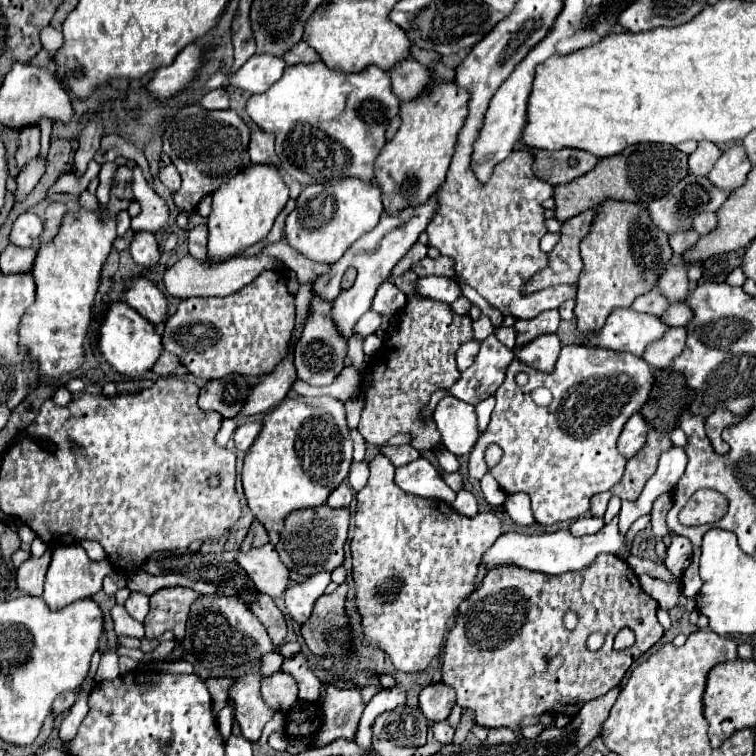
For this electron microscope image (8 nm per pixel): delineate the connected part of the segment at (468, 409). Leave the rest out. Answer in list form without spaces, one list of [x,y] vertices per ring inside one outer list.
[[[443,397],[435,411],[433,421],[441,435],[441,443],[453,455],[469,455],[477,441],[477,415],[473,405],[455,397]]]

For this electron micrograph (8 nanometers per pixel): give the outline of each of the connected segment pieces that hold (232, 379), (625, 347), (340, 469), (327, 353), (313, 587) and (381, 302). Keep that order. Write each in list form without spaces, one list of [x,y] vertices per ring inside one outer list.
[[[227,375],[207,381],[199,393],[199,407],[203,411],[217,411],[223,419],[235,417],[245,405],[249,385],[241,375]]]
[[[615,309],[601,331],[589,333],[581,339],[581,345],[605,347],[613,351],[627,351],[643,355],[645,347],[661,339],[669,327],[655,315],[637,313],[633,309]]]
[[[289,393],[273,411],[261,421],[261,433],[249,447],[243,465],[243,489],[253,515],[265,525],[267,531],[281,531],[283,521],[291,511],[305,507],[319,507],[327,501],[329,493],[347,477],[353,455],[353,441],[345,421],[345,407],[335,397],[303,397]]]
[[[321,299],[313,301],[313,317],[305,325],[305,331],[295,347],[295,369],[297,377],[307,381],[309,385],[329,385],[333,379],[341,373],[343,361],[347,357],[347,341],[337,333],[337,327],[333,325],[333,319],[329,317],[331,303],[325,303]]]
[[[317,573],[303,583],[297,583],[285,591],[285,605],[299,625],[305,623],[313,611],[315,601],[325,593],[325,587],[331,583],[331,573]]]
[[[385,281],[385,283],[377,289],[377,293],[375,293],[375,297],[373,297],[371,311],[377,311],[377,313],[381,313],[381,315],[383,315],[383,313],[397,315],[397,313],[403,311],[405,303],[407,303],[405,293],[403,293],[401,289],[397,289],[391,281]]]

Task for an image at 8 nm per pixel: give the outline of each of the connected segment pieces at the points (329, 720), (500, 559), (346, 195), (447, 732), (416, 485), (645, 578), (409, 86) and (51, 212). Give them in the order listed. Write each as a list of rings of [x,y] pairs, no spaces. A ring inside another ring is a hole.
[[[325,683],[319,697],[321,697],[319,703],[323,705],[323,713],[325,713],[325,715],[323,715],[325,725],[321,725],[319,733],[315,733],[313,745],[323,747],[323,745],[327,745],[329,741],[335,741],[335,739],[339,739],[339,737],[353,739],[355,733],[357,733],[357,725],[359,725],[363,707],[365,707],[363,701],[361,701],[361,697],[359,697],[359,691],[355,691],[355,689],[337,689],[337,687],[331,687],[329,683]]]
[[[615,517],[611,523],[607,523],[599,533],[585,535],[585,537],[573,537],[569,529],[557,529],[543,535],[523,535],[523,533],[503,533],[481,557],[481,567],[485,571],[491,571],[501,565],[513,565],[529,571],[539,571],[545,575],[561,575],[567,571],[579,571],[595,561],[599,553],[611,553],[611,555],[623,555],[625,549],[625,537],[619,533],[619,517]]]
[[[349,179],[337,185],[309,185],[297,197],[297,207],[285,223],[285,237],[291,247],[313,261],[335,263],[367,231],[371,231],[383,213],[381,187],[377,181]]]
[[[441,721],[441,723],[433,723],[433,735],[437,741],[441,741],[443,745],[445,743],[451,743],[453,735],[455,735],[455,727],[451,727],[447,721]]]
[[[421,457],[409,465],[397,467],[395,483],[403,491],[413,493],[413,495],[435,497],[435,499],[441,499],[447,503],[455,501],[455,493],[445,485],[439,471],[427,459],[421,459]]]
[[[639,575],[639,583],[643,587],[645,593],[649,593],[657,605],[665,611],[673,609],[679,601],[679,595],[681,595],[681,585],[679,581],[663,581],[663,579],[657,579],[657,577],[651,577],[651,575]]]
[[[401,61],[389,71],[391,77],[391,89],[401,101],[411,101],[413,97],[419,97],[425,91],[425,85],[429,83],[427,67],[417,61]]]
[[[57,201],[49,203],[49,207],[45,209],[45,221],[43,221],[43,235],[41,235],[43,241],[51,241],[53,235],[57,235],[57,229],[65,211],[67,211],[65,203],[57,203]]]

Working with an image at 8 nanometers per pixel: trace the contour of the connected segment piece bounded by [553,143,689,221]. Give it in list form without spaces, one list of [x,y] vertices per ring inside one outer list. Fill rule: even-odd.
[[[637,143],[633,147],[625,147],[621,153],[613,157],[605,157],[597,163],[597,169],[585,173],[585,177],[577,177],[569,185],[555,185],[555,219],[565,221],[581,211],[595,209],[605,199],[623,199],[633,203],[649,203],[653,199],[661,199],[671,191],[675,183],[679,183],[689,173],[687,155],[671,145],[655,145],[655,143]]]

